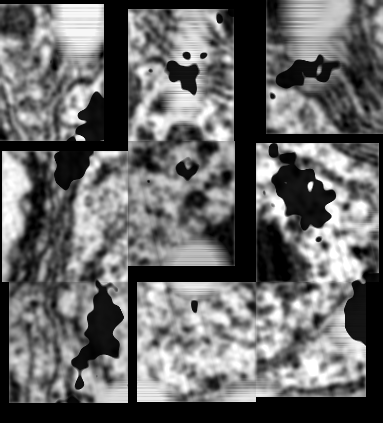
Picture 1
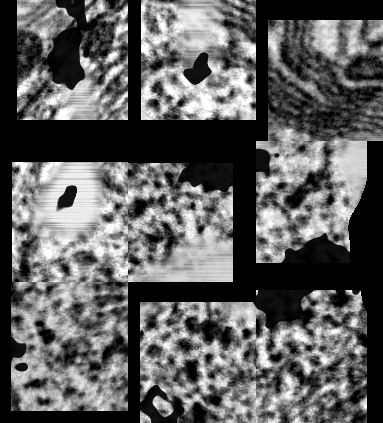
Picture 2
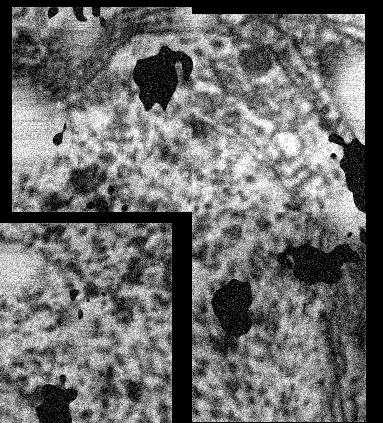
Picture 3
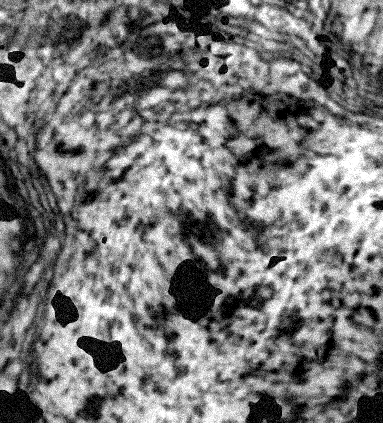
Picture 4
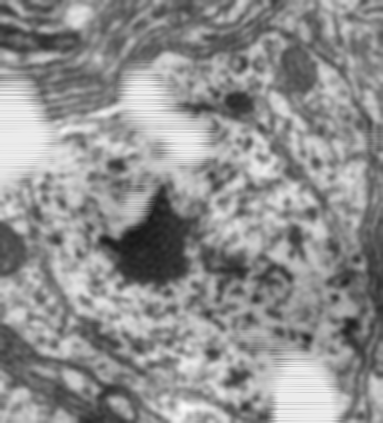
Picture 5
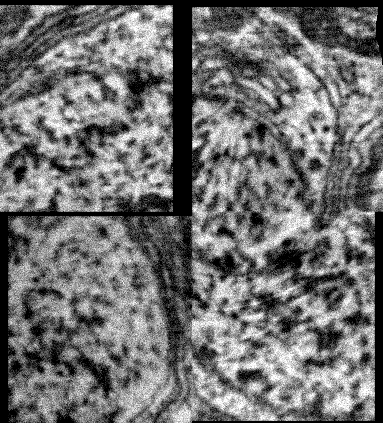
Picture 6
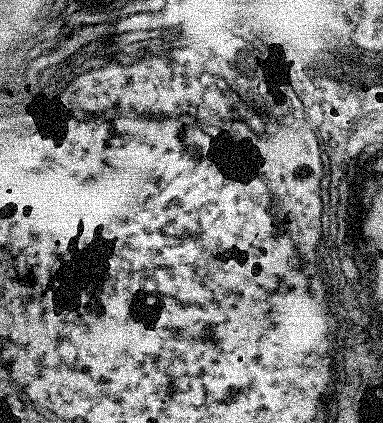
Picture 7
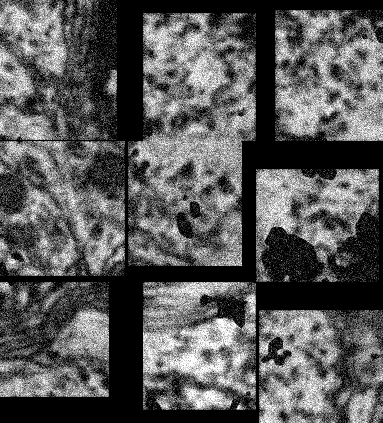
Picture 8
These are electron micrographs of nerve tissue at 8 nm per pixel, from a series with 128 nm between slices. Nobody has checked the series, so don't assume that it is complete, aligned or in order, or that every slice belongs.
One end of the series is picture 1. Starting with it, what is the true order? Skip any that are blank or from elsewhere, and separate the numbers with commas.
1, 5, 8, 7, 4, 6, 3, 2

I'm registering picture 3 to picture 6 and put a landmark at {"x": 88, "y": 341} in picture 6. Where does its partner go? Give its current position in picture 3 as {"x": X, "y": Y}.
{"x": 251, "y": 391}

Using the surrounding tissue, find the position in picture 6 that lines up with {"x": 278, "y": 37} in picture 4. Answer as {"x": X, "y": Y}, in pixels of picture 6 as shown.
{"x": 76, "y": 17}

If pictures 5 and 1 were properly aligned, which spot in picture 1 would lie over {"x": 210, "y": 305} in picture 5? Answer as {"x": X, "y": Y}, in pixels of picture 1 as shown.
{"x": 214, "y": 301}

